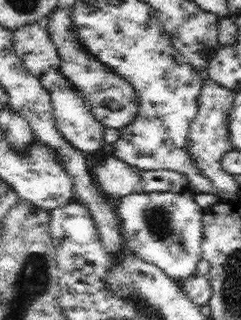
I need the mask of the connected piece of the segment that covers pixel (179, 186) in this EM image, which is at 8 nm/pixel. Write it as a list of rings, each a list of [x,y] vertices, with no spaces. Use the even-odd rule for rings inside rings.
[[[136,169],[141,193],[177,193],[196,195],[190,177],[173,169]]]

